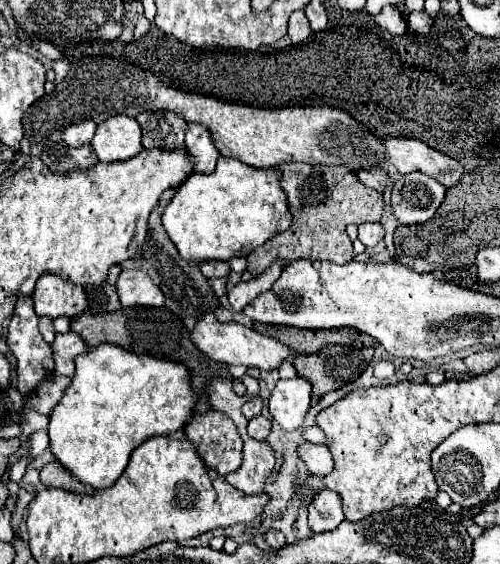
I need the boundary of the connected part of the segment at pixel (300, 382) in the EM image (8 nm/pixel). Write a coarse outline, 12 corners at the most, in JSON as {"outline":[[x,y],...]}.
{"outline":[[278,381],[268,399],[272,419],[294,431],[310,407],[310,381]]}

